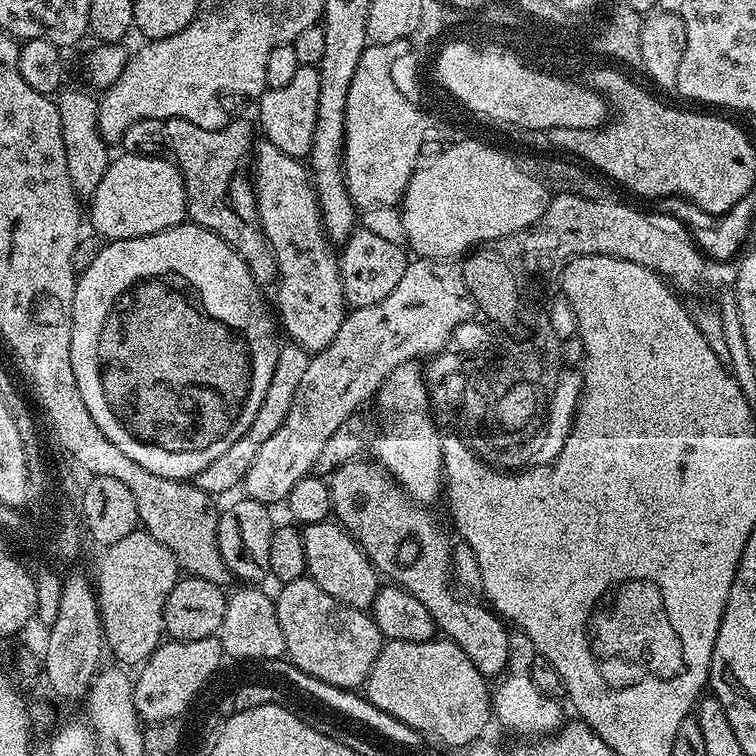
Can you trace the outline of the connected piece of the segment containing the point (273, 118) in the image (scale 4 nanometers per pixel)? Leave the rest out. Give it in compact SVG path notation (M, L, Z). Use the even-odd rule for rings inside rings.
M302 64L294 73L294 78L286 86L268 88L261 94L260 128L263 139L269 140L282 154L297 158L307 158L314 142L314 122L318 122L318 82L319 67L311 68Z

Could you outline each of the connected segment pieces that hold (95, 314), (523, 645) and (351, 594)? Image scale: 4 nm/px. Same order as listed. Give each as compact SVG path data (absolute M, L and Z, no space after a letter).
M191 222L176 224L158 234L150 234L142 238L113 240L101 247L100 253L94 258L94 262L91 262L90 266L86 267L86 270L78 276L76 282L76 293L72 299L70 362L74 366L74 382L78 382L78 394L82 394L82 402L86 402L86 410L90 410L90 418L94 418L94 422L98 422L98 430L102 430L102 434L106 434L106 438L110 438L110 442L114 442L114 446L118 446L118 450L122 450L122 454L126 454L126 458L131 458L134 462L138 462L138 466L142 466L145 470L150 470L150 474L158 474L162 478L188 482L202 470L206 470L206 466L210 466L210 462L214 462L214 458L226 454L226 450L230 450L230 446L234 446L234 442L238 442L238 438L242 438L242 434L246 434L246 430L250 430L250 422L254 422L254 414L258 414L258 406L262 404L262 398L266 398L266 386L270 384L270 377L274 372L274 362L278 362L278 350L280 349L278 339L276 340L276 332L278 336L277 321L274 319L269 305L268 308L264 305L264 296L260 292L263 292L261 285L256 283L255 278L252 277L250 270L246 266L246 262L242 262L242 258L230 247L228 241L218 238L218 234L214 234L210 230Z
M517 635L512 640L512 653L508 655L508 670L499 677L497 686L492 692L492 715L495 723L517 732L520 738L543 738L559 729L562 723L560 717L559 699L542 694L538 686L534 686L534 678L530 678L530 666L536 657L537 650L526 635Z
M331 519L303 525L302 535L306 548L307 575L311 580L318 582L318 586L322 586L322 590L326 590L330 598L346 606L361 610L371 609L374 598L382 586L382 577L369 562L368 555L360 549L359 544L339 523Z

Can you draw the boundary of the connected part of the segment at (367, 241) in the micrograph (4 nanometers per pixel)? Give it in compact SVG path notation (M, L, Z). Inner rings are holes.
M362 226L357 227L350 239L343 241L338 259L344 303L349 309L374 306L374 302L382 302L382 298L389 296L394 286L398 286L410 262L409 253L401 245L385 242L379 234L370 234L370 230Z

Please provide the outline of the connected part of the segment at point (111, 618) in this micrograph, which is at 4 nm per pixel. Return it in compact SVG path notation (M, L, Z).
M143 530L126 534L122 542L107 545L101 552L94 589L107 651L112 651L121 665L143 665L165 635L164 607L181 575L180 566L162 542Z

